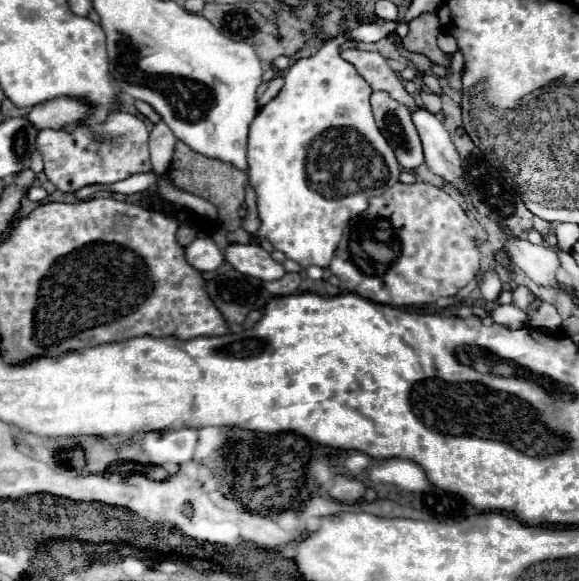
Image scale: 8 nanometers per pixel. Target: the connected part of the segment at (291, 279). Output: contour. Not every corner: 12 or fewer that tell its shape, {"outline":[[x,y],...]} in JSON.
{"outline":[[297,273],[267,283],[273,295],[297,293],[301,277]]}

